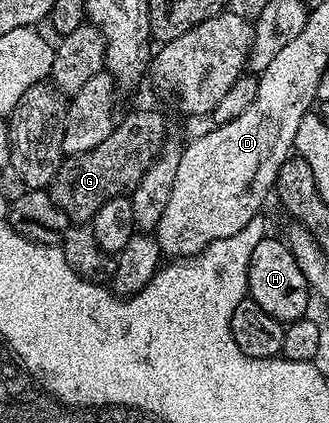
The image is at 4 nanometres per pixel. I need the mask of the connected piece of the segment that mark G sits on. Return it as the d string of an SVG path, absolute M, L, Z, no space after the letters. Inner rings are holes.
M137 109L114 124L111 135L99 143L91 151L80 157L66 157L61 162L55 179L51 182L48 192L55 203L69 216L70 222L92 222L95 211L103 207L109 199L132 194L139 179L151 167L153 160L165 146L165 117L157 109Z

